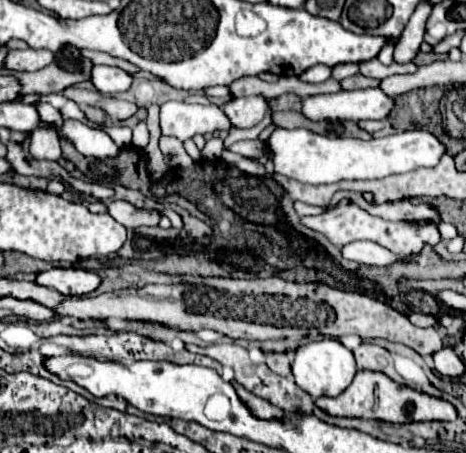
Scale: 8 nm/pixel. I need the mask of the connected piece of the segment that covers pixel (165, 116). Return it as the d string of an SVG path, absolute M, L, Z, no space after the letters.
M165 102L159 110L161 134L175 136L181 142L195 134L211 134L215 130L229 130L231 124L223 110L215 104L187 104L187 102Z

